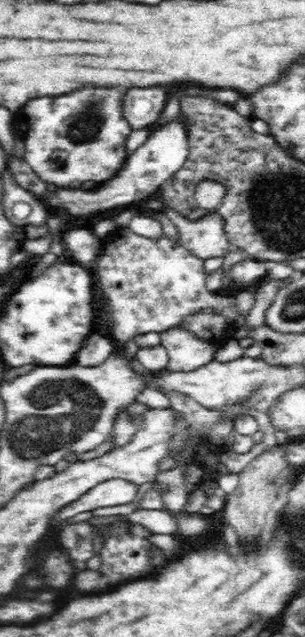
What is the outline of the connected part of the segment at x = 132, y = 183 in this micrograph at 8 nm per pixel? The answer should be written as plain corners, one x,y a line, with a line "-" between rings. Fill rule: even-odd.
180,116
165,125
154,126
145,143
126,158
126,163
117,172
117,177
101,183
101,187
95,189
60,189
47,193
41,201
51,211
57,209
69,209
73,215
93,213
111,209
117,205
130,206
139,201
149,201
153,195
158,194
159,188
164,181
167,181
176,171
179,171
188,156
188,142
185,125
181,122

